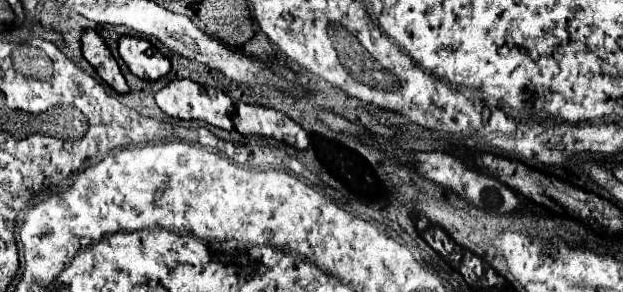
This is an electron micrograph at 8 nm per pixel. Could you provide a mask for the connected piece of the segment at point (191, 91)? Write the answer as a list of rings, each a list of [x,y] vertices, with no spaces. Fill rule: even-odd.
[[[175,79],[169,85],[165,85],[161,91],[157,91],[155,101],[159,105],[159,109],[163,113],[167,113],[169,117],[177,117],[177,119],[201,119],[213,127],[219,129],[233,129],[233,121],[231,121],[231,113],[233,113],[233,101],[227,93],[223,93],[221,89],[213,89],[213,87],[203,87],[191,79]]]

